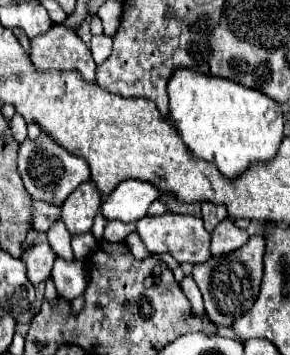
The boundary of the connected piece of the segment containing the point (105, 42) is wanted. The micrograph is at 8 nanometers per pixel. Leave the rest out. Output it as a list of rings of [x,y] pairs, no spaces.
[[[99,35],[91,39],[91,53],[97,65],[101,65],[111,55],[111,47],[113,47],[113,39],[109,35]]]

